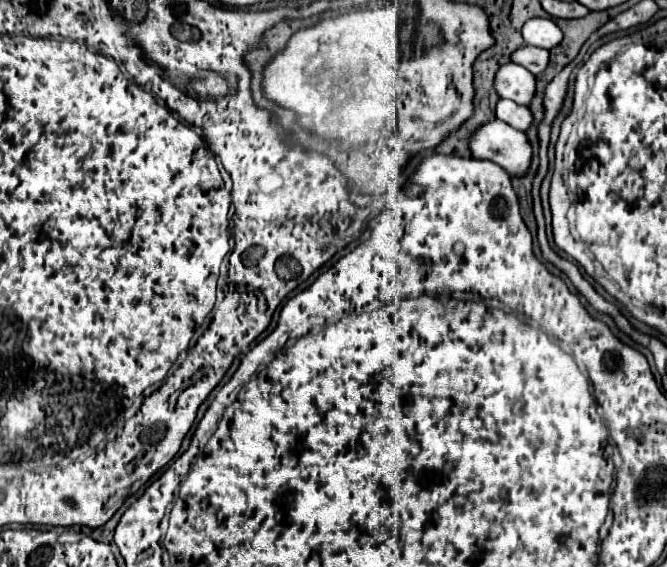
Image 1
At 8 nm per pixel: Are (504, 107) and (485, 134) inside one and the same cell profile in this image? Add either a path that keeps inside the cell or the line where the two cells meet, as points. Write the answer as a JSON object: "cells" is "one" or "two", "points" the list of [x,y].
{"cells":"two","points":[[496,118],[502,120],[504,123],[507,123],[508,125],[511,125],[512,127],[514,127],[514,129],[518,129],[518,131],[526,132]]}

